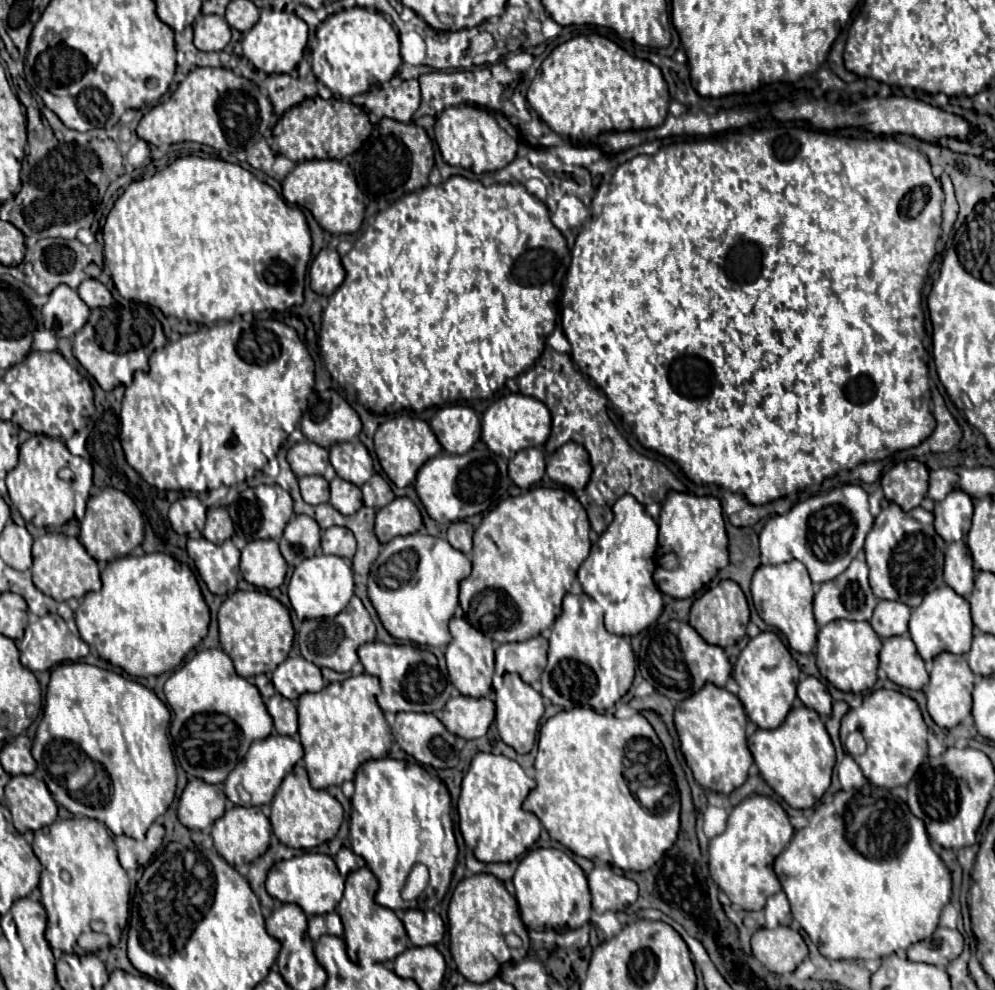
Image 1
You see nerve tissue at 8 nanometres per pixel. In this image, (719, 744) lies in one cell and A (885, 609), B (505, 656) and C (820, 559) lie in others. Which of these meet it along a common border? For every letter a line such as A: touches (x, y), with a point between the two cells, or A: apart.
A: apart
B: apart
C: apart

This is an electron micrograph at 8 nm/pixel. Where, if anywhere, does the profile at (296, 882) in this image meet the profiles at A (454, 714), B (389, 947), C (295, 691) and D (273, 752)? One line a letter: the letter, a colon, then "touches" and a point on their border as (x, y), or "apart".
A: apart
B: touches (342, 894)
C: apart
D: apart

